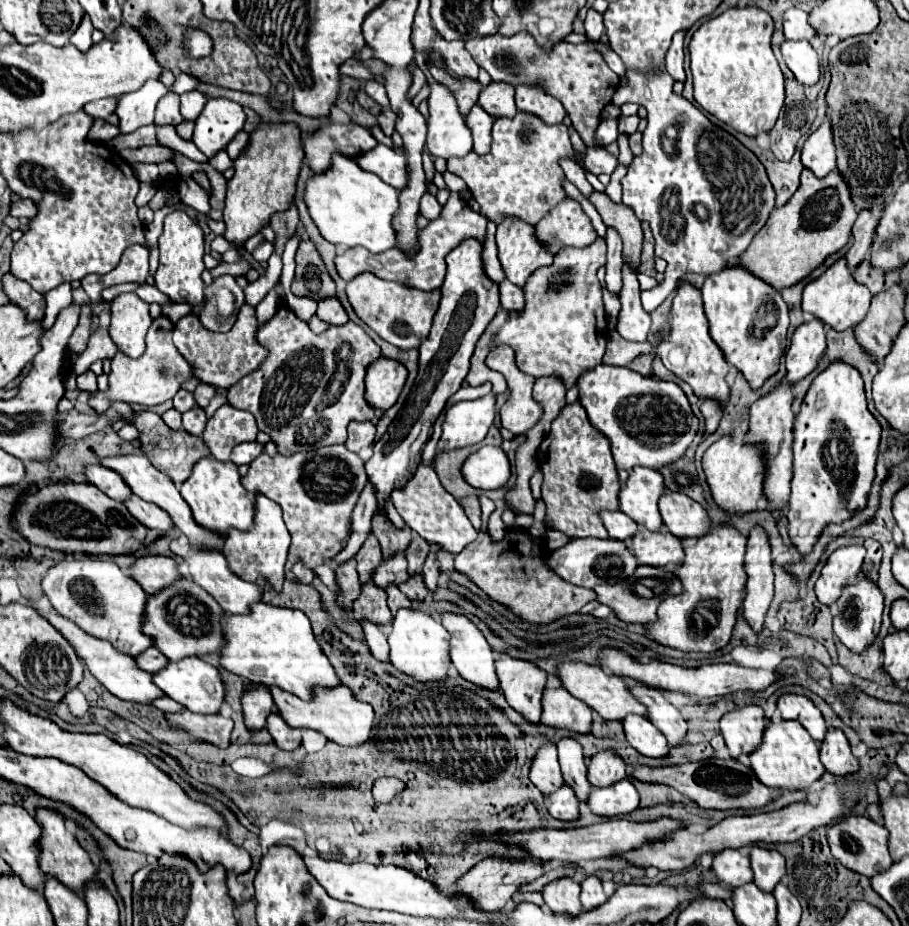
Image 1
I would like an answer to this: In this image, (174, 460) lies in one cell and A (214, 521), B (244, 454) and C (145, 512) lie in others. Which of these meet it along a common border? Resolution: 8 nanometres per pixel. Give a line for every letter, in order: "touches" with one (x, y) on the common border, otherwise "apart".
A: touches (191, 470)
B: apart
C: apart

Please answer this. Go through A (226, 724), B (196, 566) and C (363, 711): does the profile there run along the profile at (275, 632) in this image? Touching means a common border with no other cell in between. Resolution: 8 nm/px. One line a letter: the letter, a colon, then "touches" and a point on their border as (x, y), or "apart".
A: apart
B: touches (247, 613)
C: touches (301, 697)

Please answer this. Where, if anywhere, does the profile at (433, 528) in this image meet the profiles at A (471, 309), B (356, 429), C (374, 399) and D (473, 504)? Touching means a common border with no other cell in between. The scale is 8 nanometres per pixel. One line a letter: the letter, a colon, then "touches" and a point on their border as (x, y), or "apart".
A: touches (403, 483)
B: apart
C: apart
D: touches (467, 515)

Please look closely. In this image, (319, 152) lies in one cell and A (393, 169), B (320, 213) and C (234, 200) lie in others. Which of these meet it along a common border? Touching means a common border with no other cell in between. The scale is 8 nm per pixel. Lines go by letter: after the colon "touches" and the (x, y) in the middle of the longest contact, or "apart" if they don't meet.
A: touches (367, 151)
B: touches (332, 160)
C: touches (301, 147)

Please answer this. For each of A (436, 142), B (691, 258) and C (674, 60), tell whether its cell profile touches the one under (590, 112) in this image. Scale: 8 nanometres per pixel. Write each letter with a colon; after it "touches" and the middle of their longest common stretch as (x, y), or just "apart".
A: apart
B: touches (613, 93)
C: apart

